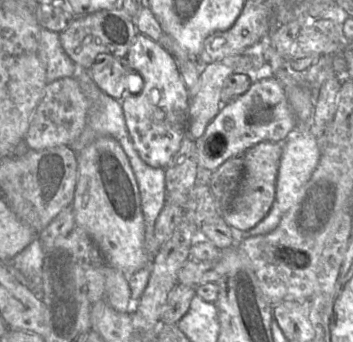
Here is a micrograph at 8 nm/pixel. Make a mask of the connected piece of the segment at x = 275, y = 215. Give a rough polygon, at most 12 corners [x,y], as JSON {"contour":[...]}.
{"contour":[[302,125],[287,137],[269,213],[240,240],[276,229],[297,202],[321,157]]}

